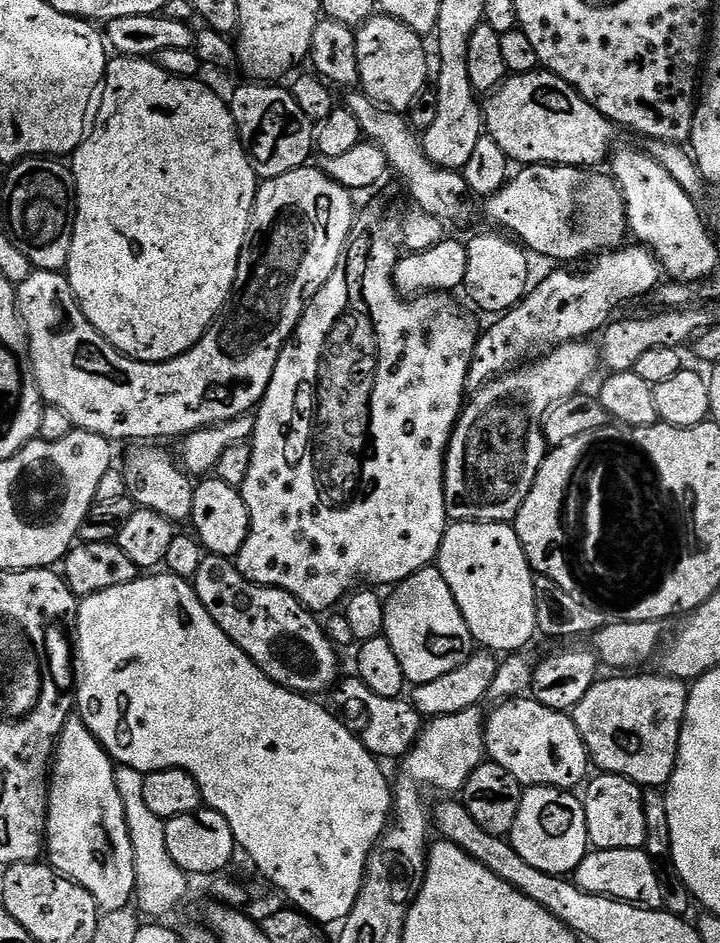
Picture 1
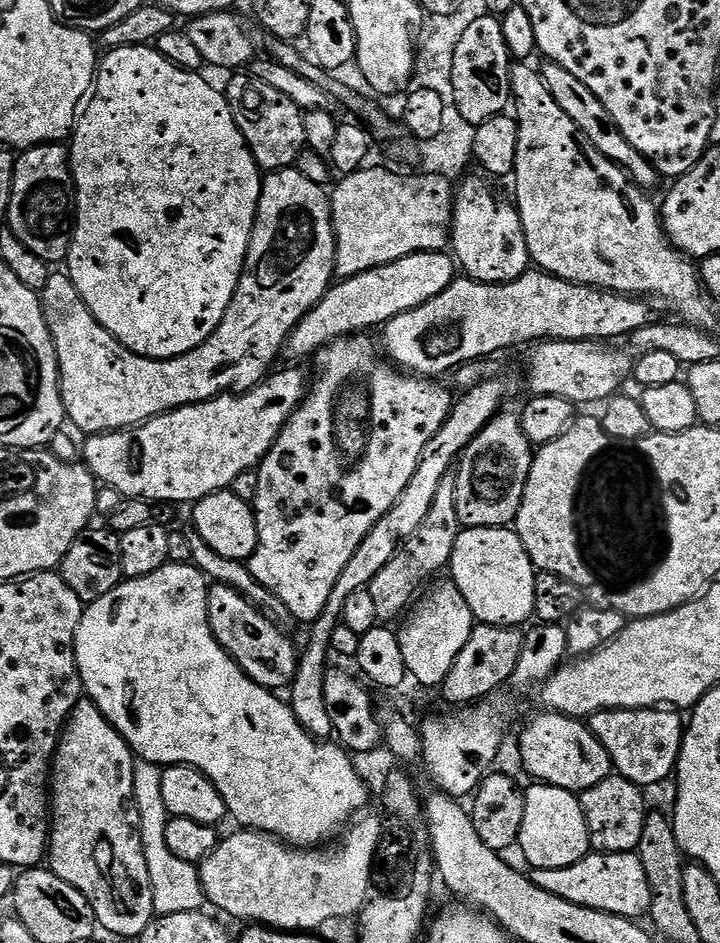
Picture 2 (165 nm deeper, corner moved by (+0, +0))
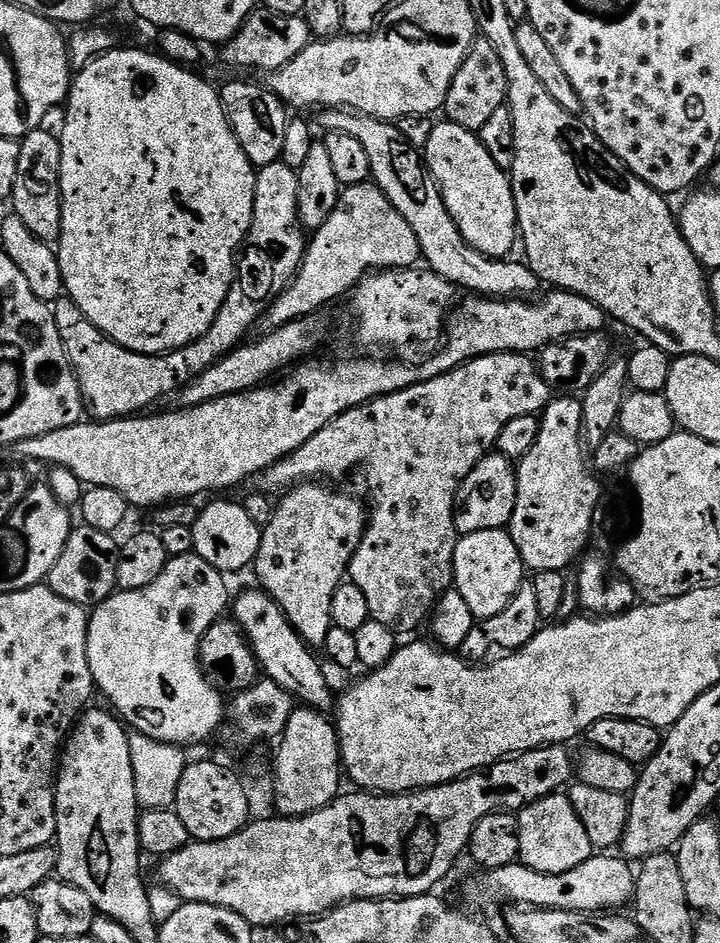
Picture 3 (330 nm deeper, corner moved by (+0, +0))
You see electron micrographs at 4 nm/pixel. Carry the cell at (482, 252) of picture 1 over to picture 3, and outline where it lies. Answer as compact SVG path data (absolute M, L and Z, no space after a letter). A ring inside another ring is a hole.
M451 122L437 123L430 136L430 142L422 145L422 155L427 163L428 171L440 185L440 193L444 199L446 210L454 218L462 238L474 250L487 256L508 258L513 255L512 247L518 244L518 225L516 223L516 199L512 189L509 173L494 162L490 150L480 140L473 129L463 128Z

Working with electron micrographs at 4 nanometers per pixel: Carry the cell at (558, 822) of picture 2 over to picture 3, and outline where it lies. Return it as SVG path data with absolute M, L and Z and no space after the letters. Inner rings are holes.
M553 794L528 804L520 809L516 825L520 847L518 860L530 870L538 870L542 874L566 874L566 870L582 866L582 862L594 854L586 826L582 826L582 818L574 814L574 806L567 794Z

